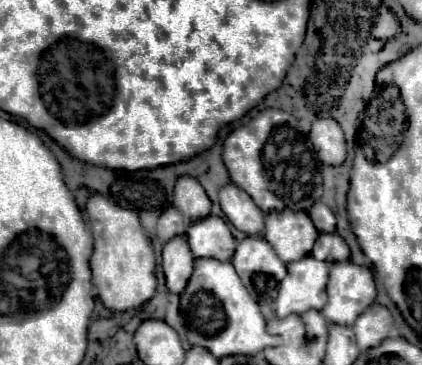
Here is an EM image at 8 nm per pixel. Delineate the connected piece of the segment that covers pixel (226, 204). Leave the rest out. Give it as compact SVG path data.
M228 183L220 189L220 207L228 221L246 235L256 235L264 229L262 211L252 203L246 191L240 191L234 183Z

